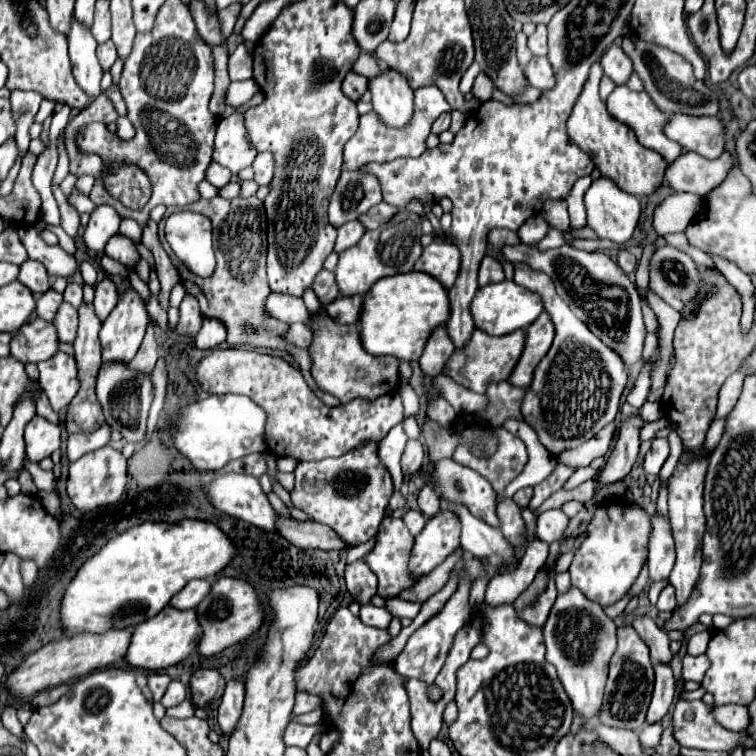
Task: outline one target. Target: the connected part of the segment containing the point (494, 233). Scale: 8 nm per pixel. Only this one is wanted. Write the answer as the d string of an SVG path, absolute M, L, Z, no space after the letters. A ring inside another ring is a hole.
M493 228L487 234L487 238L489 238L489 246L493 246L493 252L489 252L491 256L497 256L497 252L499 252L501 246L505 246L505 244L517 244L519 242L517 234L511 232L511 230L505 230L505 228Z

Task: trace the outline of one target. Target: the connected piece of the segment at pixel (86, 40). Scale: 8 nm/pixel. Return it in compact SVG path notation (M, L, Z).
M73 16L69 32L67 32L67 42L69 42L73 76L75 76L77 84L81 84L81 88L89 96L97 98L101 94L99 82L103 76L103 68L97 60L97 54L95 54L97 42L95 42L89 26L85 26L81 20L77 20Z

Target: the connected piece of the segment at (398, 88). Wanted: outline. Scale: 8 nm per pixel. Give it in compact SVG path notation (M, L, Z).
M387 68L381 70L379 76L369 78L369 92L373 96L373 110L379 114L379 118L387 124L387 126L405 126L411 116L413 116L413 90L409 88L409 82L405 80L405 76L401 76L401 72Z

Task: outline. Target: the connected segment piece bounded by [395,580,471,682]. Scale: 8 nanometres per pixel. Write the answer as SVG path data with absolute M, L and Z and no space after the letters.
M461 580L461 586L447 600L445 608L437 616L433 616L425 626L421 626L419 630L415 630L411 634L411 638L407 640L403 652L395 660L395 670L401 676L417 678L417 680L425 680L425 682L437 678L437 674L441 672L441 668L443 668L443 664L449 656L449 648L453 646L453 636L465 626L465 620L469 620L471 606L467 604L467 598L469 598L469 584L465 580Z

